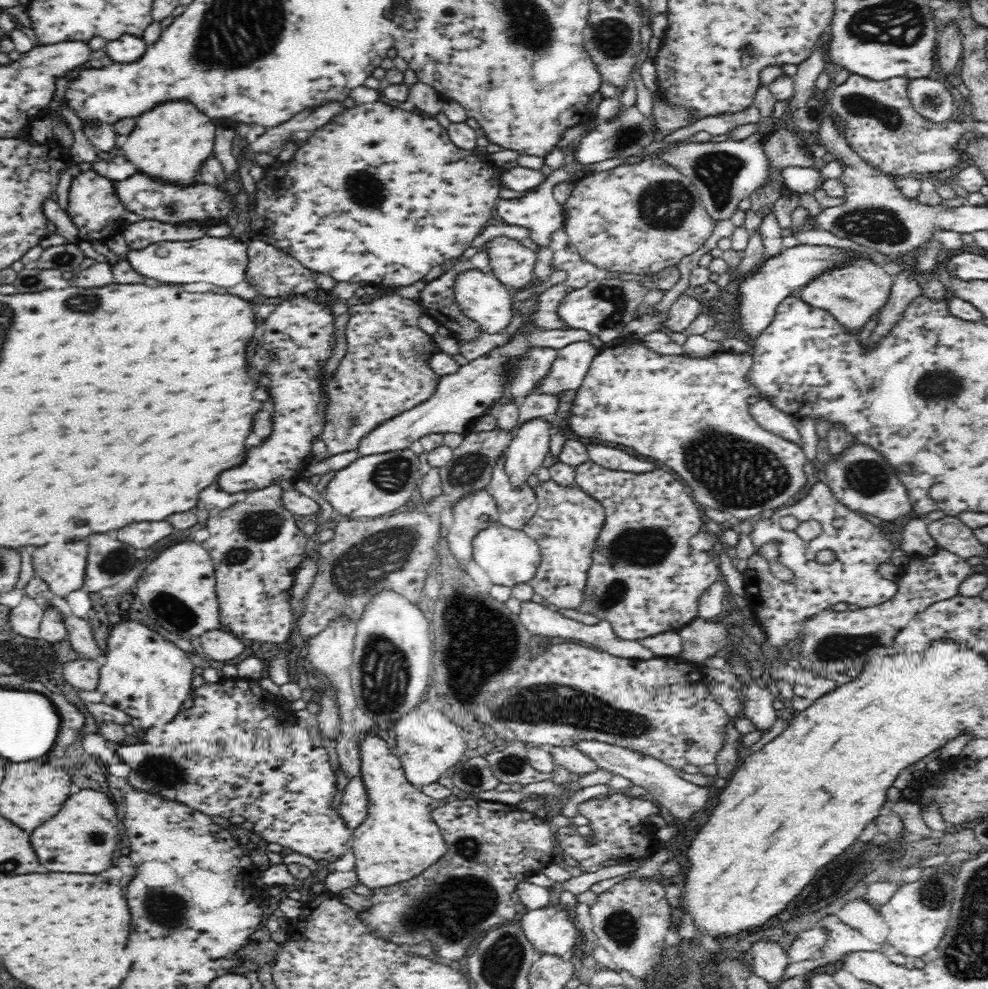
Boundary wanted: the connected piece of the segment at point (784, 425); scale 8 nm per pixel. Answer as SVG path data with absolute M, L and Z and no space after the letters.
M765 399L750 404L749 412L750 416L764 430L798 443L800 434L794 425L793 419L784 412L777 410L776 407L771 406Z

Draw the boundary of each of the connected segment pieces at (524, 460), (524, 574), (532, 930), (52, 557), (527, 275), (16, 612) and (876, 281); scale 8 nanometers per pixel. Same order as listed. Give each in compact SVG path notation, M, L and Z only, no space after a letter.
M534 418L517 426L506 448L504 469L514 485L527 481L541 467L553 435L551 418Z
M496 523L475 532L471 558L490 577L491 584L512 587L518 582L528 582L534 576L541 553L537 542L523 529L516 530Z
M561 905L528 910L519 926L539 956L568 957L576 944L578 925L573 913Z
M74 542L56 550L44 546L34 552L33 568L54 596L66 599L68 594L84 587L87 554L86 542Z
M500 235L484 243L482 248L489 256L492 276L502 282L502 285L518 290L535 282L538 253L527 249L521 241Z
M28 596L15 608L9 610L9 623L12 630L20 636L30 639L40 639L40 622L44 614L44 607Z
M852 255L847 262L842 261L838 266L822 271L818 278L808 282L800 290L800 298L810 306L826 310L836 317L836 321L842 322L845 328L859 334L870 316L888 302L892 285L893 277L884 268L868 257Z

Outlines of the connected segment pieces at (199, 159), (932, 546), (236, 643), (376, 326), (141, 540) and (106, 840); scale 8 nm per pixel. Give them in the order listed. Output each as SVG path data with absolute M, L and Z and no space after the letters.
M172 99L149 108L150 112L142 113L136 118L134 130L128 134L124 148L126 158L136 164L136 169L152 176L162 176L178 185L189 185L196 182L195 174L201 168L202 162L213 154L214 137L218 123L214 122L206 113L200 112L192 101Z
M918 516L910 519L903 526L901 534L899 550L906 554L930 556L938 550L936 540L928 534L927 522Z
M214 629L202 633L197 646L206 658L226 662L242 652L244 643L227 630Z
M391 293L374 300L371 304L356 304L348 308L351 314L346 324L348 350L326 386L329 406L322 439L330 455L358 448L362 438L376 426L388 418L394 418L420 405L420 402L426 402L439 379L439 375L429 367L430 358L438 353L439 349L434 344L432 336L428 336L416 327L416 320L423 314L423 308L417 300L406 300Z
M162 520L162 522L142 522L142 524L130 524L122 530L118 530L118 538L122 538L122 542L134 546L134 548L150 548L152 544L156 544L158 540L166 538L172 534L172 526Z
M80 790L64 802L62 810L50 818L50 822L44 822L32 832L32 846L40 856L40 862L52 872L98 874L112 866L112 852L118 842L116 816L116 806L106 800L102 792Z

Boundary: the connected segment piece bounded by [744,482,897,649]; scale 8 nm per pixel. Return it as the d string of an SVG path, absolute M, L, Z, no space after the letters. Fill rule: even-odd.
M816 483L810 493L799 500L791 511L800 522L812 519L818 520L822 524L822 532L812 540L804 540L796 531L783 529L780 525L780 520L785 511L779 511L766 519L760 519L753 524L753 531L749 533L754 549L757 551L747 558L747 571L744 574L745 597L752 610L754 622L767 634L767 640L778 649L780 646L786 645L788 640L796 638L801 629L801 622L806 617L816 614L820 609L830 609L837 602L848 602L850 605L859 606L860 609L868 608L869 606L876 606L886 602L897 591L897 583L890 579L885 579L878 570L878 565L881 562L888 562L892 556L895 550L894 544L885 537L878 526L864 519L860 513L853 511L850 507L846 507L846 505L842 504L842 501L838 501L838 498L834 496L832 489L827 484ZM838 516L845 518L842 528L832 526L832 520L838 518ZM770 543L778 544L776 562L793 570L795 579L790 583L780 581L774 576L770 569L770 560L758 552L763 546ZM821 544L834 544L834 548L829 548L829 550L835 550L836 560L832 564L828 564L828 566L820 566L815 562L815 554L820 550L826 550L826 548L821 548Z

